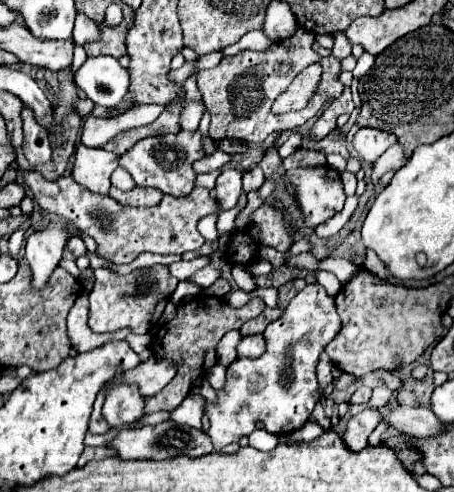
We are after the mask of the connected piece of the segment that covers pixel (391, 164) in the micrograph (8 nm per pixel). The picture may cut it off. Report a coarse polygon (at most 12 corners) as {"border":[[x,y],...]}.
{"border":[[393,144],[373,166],[373,182],[405,164],[401,144]]}

